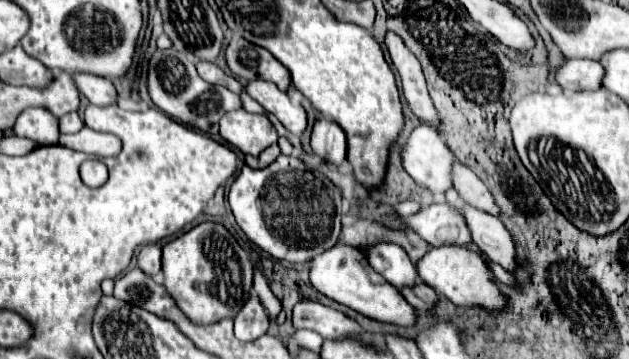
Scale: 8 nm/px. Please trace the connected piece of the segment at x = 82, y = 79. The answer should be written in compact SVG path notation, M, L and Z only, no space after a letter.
M75 72L71 74L77 90L95 106L109 106L115 102L115 86L109 78L87 74L87 72Z

